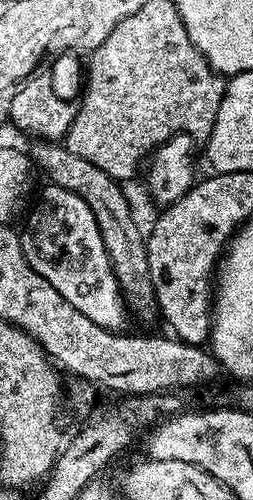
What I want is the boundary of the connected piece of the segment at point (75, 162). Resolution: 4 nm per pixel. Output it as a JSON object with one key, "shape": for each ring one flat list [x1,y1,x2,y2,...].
{"shape":[[35,142,32,145,32,148,29,148,29,155,34,167,40,173,43,171,48,176,46,179,50,183,77,194,77,198,81,198,81,202,85,202,85,206,89,206,89,210,93,210,93,218,97,218,97,230,101,230,101,242,105,242,105,250,109,254,111,269,117,278,119,288,123,291,123,303,127,305,128,313,134,319,135,316,139,320,156,319,159,316,159,303,155,297,153,282,149,278,149,258,147,257,145,232,144,229,139,229,139,224,135,221,134,214,131,213,131,204,127,201,126,194,123,193,124,185,120,181,109,178,109,174,105,174,105,170,97,170,97,166,93,166,93,162,85,162,85,158,73,154,73,150,69,150,66,143]]}

